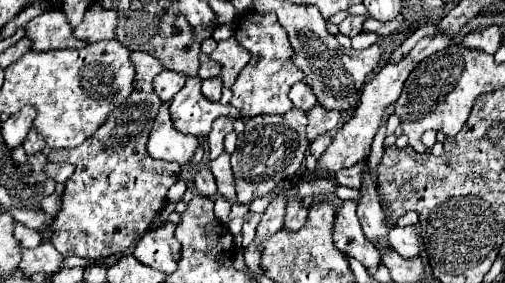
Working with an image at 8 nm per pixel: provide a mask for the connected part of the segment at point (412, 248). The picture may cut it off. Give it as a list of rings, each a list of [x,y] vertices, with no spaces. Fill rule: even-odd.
[[[410,225],[410,227],[394,227],[390,229],[388,233],[388,239],[390,239],[390,245],[402,255],[402,257],[418,257],[420,253],[420,241],[418,241],[418,235],[416,235],[416,229]]]

